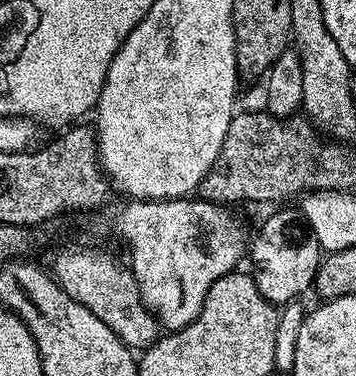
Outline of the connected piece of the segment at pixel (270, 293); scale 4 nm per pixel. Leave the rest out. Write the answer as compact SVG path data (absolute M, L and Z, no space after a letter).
M278 208L275 214L270 214L262 222L262 227L258 230L258 235L254 238L254 243L249 243L248 246L248 262L254 265L252 269L252 277L256 288L260 288L262 295L268 299L269 302L275 304L285 304L294 299L301 299L305 290L309 291L314 285L314 277L318 271L318 266L322 263L324 254L317 242L307 240L307 242L290 242L290 238L286 235L286 225L289 222L299 221L300 214L297 209L282 210L286 208Z

